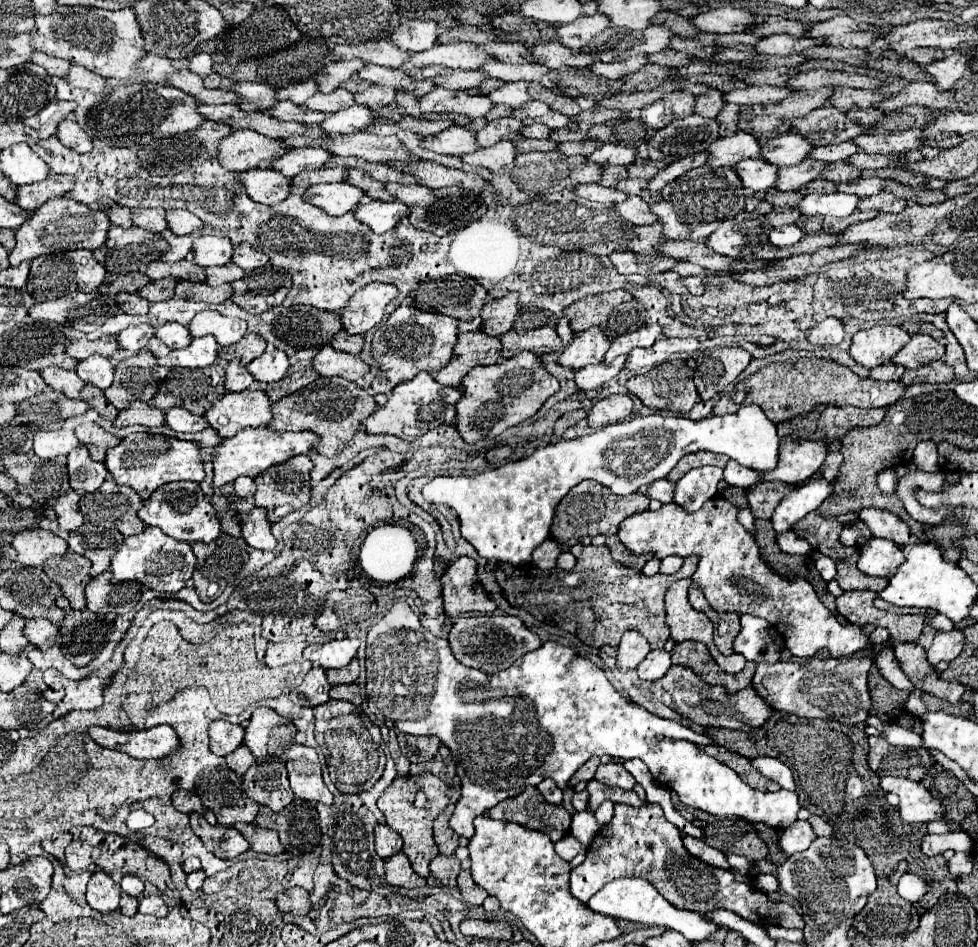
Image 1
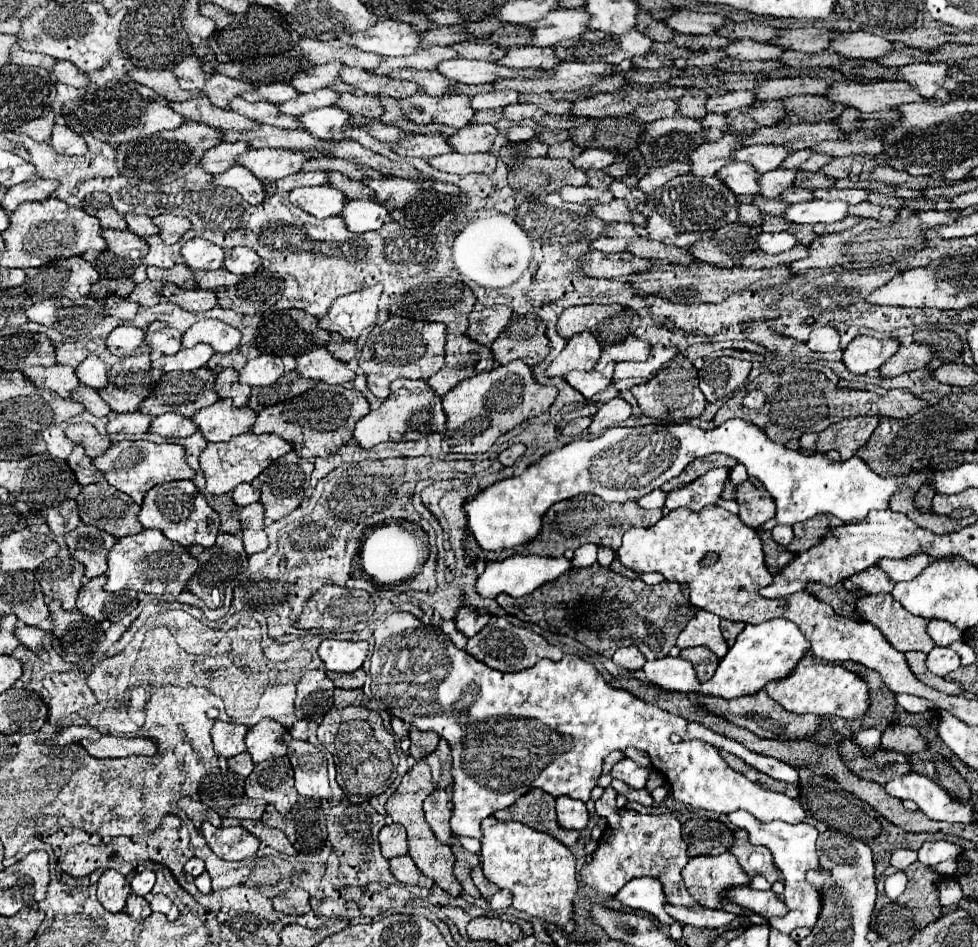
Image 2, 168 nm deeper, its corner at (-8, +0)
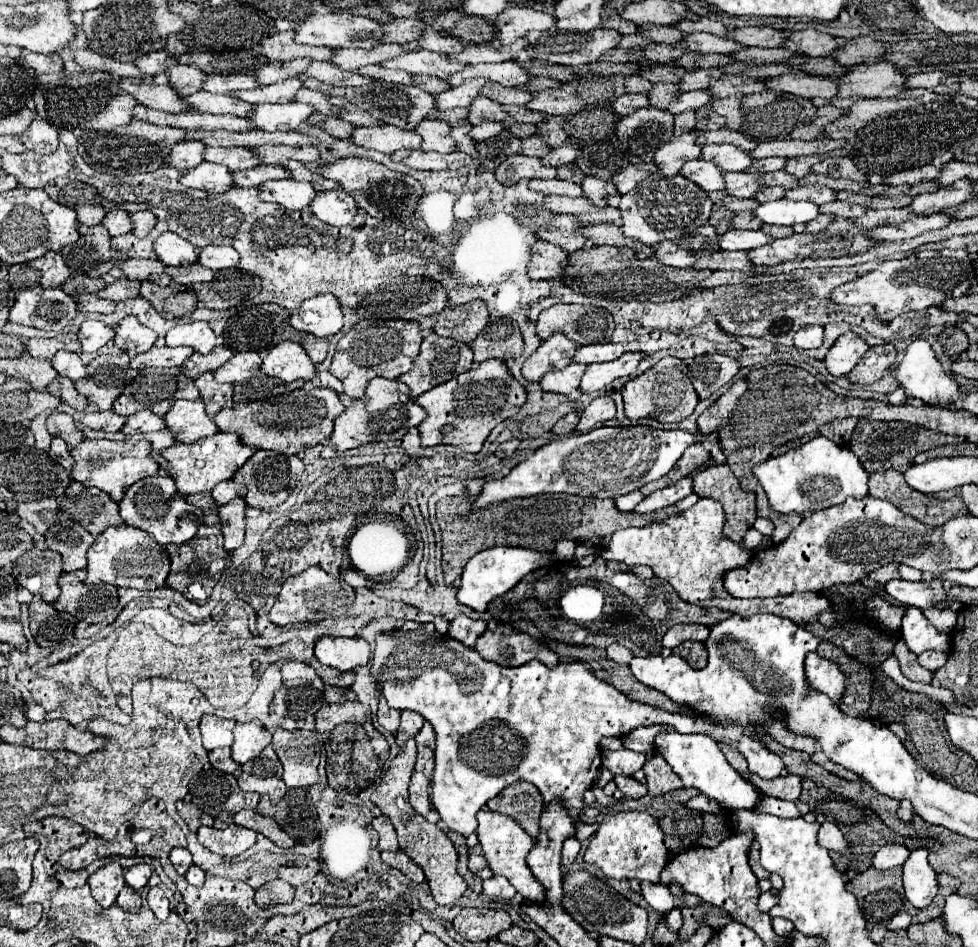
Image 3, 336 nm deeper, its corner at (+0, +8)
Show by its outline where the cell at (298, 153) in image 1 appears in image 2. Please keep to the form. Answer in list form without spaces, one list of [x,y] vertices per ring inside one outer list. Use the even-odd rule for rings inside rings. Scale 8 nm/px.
[[[261,148],[261,150],[247,150],[235,162],[243,168],[249,168],[249,172],[253,172],[253,176],[257,176],[259,180],[279,180],[299,172],[305,160],[309,160],[309,156],[303,152]]]

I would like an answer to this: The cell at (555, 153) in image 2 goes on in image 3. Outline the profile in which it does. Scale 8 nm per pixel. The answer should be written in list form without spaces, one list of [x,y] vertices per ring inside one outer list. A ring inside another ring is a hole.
[[[529,136],[523,138],[523,154],[527,156],[545,156],[551,152],[551,146],[541,136]]]

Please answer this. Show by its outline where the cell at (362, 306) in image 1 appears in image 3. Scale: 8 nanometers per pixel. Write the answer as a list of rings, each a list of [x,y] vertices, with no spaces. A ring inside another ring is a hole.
[[[319,294],[305,300],[301,308],[291,314],[289,322],[301,332],[327,338],[343,328],[343,308],[335,294]]]

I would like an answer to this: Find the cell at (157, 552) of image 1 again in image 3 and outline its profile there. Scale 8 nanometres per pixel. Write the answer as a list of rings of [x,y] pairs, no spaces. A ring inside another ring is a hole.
[[[133,526],[107,528],[97,536],[93,546],[87,550],[87,578],[85,584],[113,584],[137,590],[157,590],[165,586],[171,570],[171,558],[167,550],[155,542],[151,534]]]

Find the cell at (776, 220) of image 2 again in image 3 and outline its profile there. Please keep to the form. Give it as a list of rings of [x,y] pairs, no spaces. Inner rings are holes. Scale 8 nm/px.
[[[737,212],[733,218],[733,228],[749,228],[749,230],[759,230],[763,226],[761,220],[755,218],[753,212]]]

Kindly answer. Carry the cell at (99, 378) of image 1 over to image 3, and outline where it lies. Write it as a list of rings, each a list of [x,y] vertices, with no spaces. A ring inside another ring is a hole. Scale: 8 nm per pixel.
[[[57,352],[57,356],[53,358],[51,362],[55,366],[55,370],[61,374],[61,376],[67,376],[71,378],[73,382],[81,380],[87,376],[87,366],[83,364],[83,360],[79,358],[79,354],[75,352]]]

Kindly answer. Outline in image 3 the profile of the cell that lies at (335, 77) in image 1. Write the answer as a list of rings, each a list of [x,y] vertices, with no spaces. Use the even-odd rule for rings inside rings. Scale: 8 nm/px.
[[[297,58],[291,62],[279,62],[279,64],[263,66],[261,70],[257,70],[259,84],[275,84],[275,82],[299,76],[301,72],[305,72],[309,68],[311,62],[313,62],[311,58]]]

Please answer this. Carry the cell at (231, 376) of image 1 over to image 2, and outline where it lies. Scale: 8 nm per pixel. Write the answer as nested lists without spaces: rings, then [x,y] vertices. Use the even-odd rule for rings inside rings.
[[[227,368],[227,370],[221,370],[215,378],[215,392],[219,394],[219,398],[229,398],[233,400],[235,408],[241,408],[247,404],[247,398],[249,398],[249,392],[251,388],[245,386],[245,384],[239,384],[237,380],[237,372]]]

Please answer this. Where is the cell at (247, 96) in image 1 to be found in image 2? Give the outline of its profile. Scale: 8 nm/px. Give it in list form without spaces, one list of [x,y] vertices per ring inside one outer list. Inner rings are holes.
[[[209,74],[207,78],[207,84],[203,86],[203,94],[211,100],[211,104],[215,104],[217,108],[227,108],[229,100],[239,96],[241,92],[247,92],[247,90],[253,90],[251,84],[247,82],[241,82],[241,80],[233,80],[233,78],[227,78],[223,74]]]

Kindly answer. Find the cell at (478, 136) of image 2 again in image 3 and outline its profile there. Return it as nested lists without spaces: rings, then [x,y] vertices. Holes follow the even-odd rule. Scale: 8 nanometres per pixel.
[[[423,120],[415,128],[415,132],[423,138],[421,150],[435,150],[435,152],[455,152],[455,140],[451,136],[453,126],[443,120]]]

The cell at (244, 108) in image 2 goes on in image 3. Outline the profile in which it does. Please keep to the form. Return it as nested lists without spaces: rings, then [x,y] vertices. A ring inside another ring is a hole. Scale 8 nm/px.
[[[195,92],[187,96],[191,106],[195,106],[199,112],[209,112],[209,114],[233,114],[233,116],[251,116],[253,104],[243,102],[231,94],[211,94],[211,92]]]

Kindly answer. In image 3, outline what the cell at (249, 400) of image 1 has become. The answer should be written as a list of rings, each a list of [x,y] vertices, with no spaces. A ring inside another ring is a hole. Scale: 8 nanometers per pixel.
[[[177,400],[173,408],[165,414],[167,428],[175,434],[179,442],[191,444],[219,432],[213,418],[205,414],[205,402],[199,400]]]

